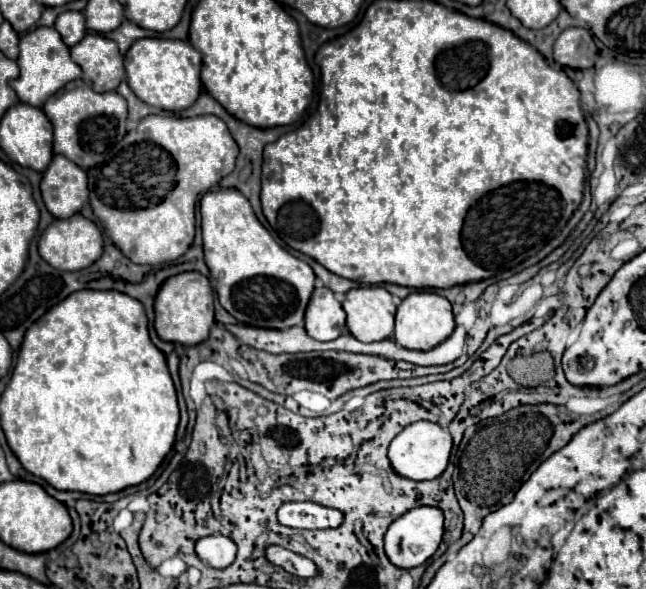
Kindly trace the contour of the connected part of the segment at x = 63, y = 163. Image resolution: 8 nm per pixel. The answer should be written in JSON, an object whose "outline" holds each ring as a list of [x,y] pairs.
{"outline":[[[54,155],[40,183],[42,199],[56,219],[72,217],[88,201],[88,177],[74,161]]]}

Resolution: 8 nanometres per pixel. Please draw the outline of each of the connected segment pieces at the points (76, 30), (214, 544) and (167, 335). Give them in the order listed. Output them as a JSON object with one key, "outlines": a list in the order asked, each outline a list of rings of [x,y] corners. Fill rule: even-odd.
{"outlines":[[[[64,11],[56,19],[56,31],[62,35],[62,41],[72,47],[86,35],[84,15],[78,11]]],[[[214,533],[196,541],[196,553],[206,565],[214,569],[224,569],[234,561],[236,545],[232,539]]],[[[198,271],[178,273],[164,281],[156,299],[154,299],[154,329],[162,341],[180,343],[180,345],[198,345],[202,343],[214,323],[214,293],[208,277]]]]}

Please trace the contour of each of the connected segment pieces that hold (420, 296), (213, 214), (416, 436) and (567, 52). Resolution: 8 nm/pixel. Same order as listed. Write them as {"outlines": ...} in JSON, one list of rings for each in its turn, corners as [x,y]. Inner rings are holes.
{"outlines":[[[[414,291],[410,293],[396,311],[396,329],[394,329],[394,339],[398,345],[406,349],[418,349],[418,351],[428,351],[454,331],[454,317],[452,317],[452,307],[450,301],[438,293],[430,291]]],[[[220,189],[208,191],[200,199],[200,215],[202,215],[202,239],[204,239],[204,261],[214,279],[214,289],[220,305],[238,321],[252,327],[266,329],[288,329],[294,325],[302,325],[304,309],[310,301],[316,275],[310,265],[302,259],[296,259],[286,249],[282,249],[266,227],[256,219],[248,199],[236,189]]],[[[416,421],[392,439],[388,449],[388,459],[398,475],[414,481],[426,481],[442,475],[442,471],[448,465],[450,449],[452,449],[452,437],[448,429],[434,425],[432,421]]],[[[582,27],[564,29],[554,43],[554,61],[562,67],[572,69],[594,67],[596,53],[598,49],[592,39],[592,33]]]]}

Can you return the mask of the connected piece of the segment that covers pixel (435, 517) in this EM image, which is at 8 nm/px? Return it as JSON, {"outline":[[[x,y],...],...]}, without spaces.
{"outline":[[[422,505],[416,509],[410,509],[408,513],[404,513],[402,517],[398,517],[386,531],[384,535],[384,551],[388,555],[388,559],[402,569],[412,569],[422,565],[424,561],[428,561],[438,545],[442,543],[444,537],[444,517],[440,509],[434,509],[430,505]]]}

